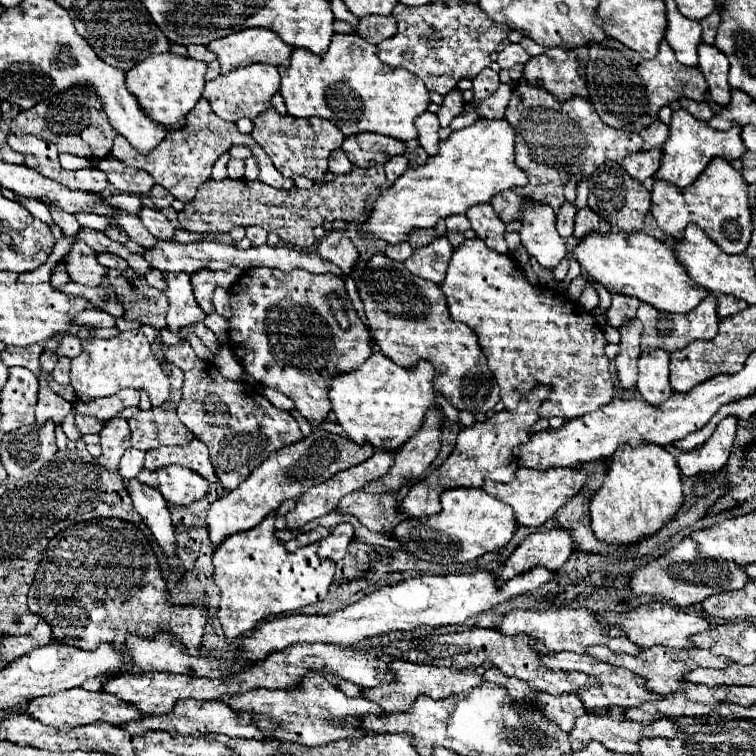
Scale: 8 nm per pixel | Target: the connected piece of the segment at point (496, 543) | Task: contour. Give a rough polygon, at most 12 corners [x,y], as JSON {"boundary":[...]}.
{"boundary":[[482,489],[442,493],[438,515],[394,533],[408,553],[464,563],[508,545],[510,505]]}

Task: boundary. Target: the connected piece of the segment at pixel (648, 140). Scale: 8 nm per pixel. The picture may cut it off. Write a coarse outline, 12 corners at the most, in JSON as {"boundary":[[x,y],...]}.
{"boundary":[[654,121],[640,131],[642,151],[662,147],[668,139],[668,125]]}

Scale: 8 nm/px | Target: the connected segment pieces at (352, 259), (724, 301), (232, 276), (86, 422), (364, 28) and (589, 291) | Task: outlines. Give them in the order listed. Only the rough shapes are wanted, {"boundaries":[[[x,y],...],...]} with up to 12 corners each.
{"boundaries":[[[330,231],[316,253],[336,263],[346,275],[360,259],[354,243]],[[718,295],[718,319],[748,307],[736,297]],[[228,271],[192,273],[194,295],[206,315],[214,313],[214,287],[229,289],[242,277]],[[82,415],[75,416],[80,432],[99,434],[104,422]],[[368,15],[354,33],[378,45],[396,33],[396,19]],[[592,285],[582,291],[578,303],[586,311],[598,305],[598,293]]]}

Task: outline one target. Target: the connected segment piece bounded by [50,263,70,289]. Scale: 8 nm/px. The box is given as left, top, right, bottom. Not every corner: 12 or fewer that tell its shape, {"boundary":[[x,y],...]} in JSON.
{"boundary":[[56,265],[50,285],[60,289],[64,283],[70,281],[66,269]]}

